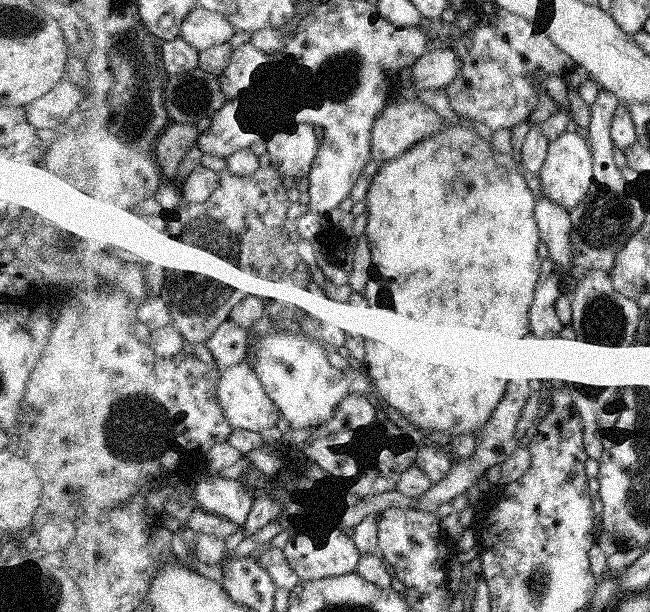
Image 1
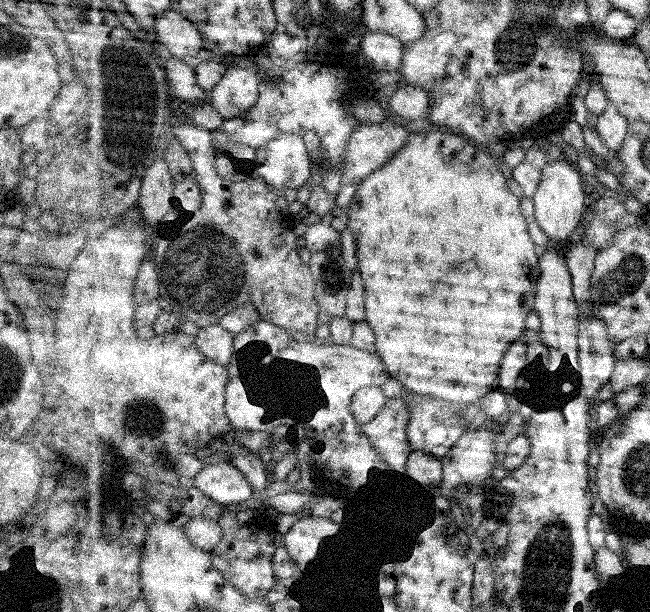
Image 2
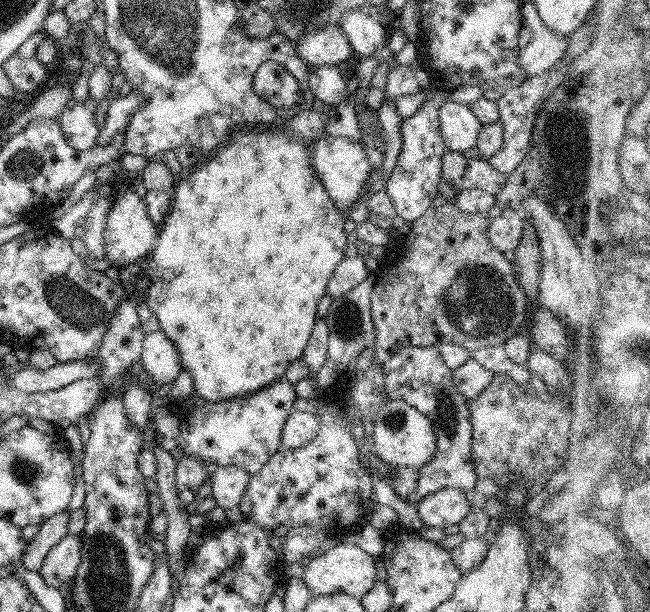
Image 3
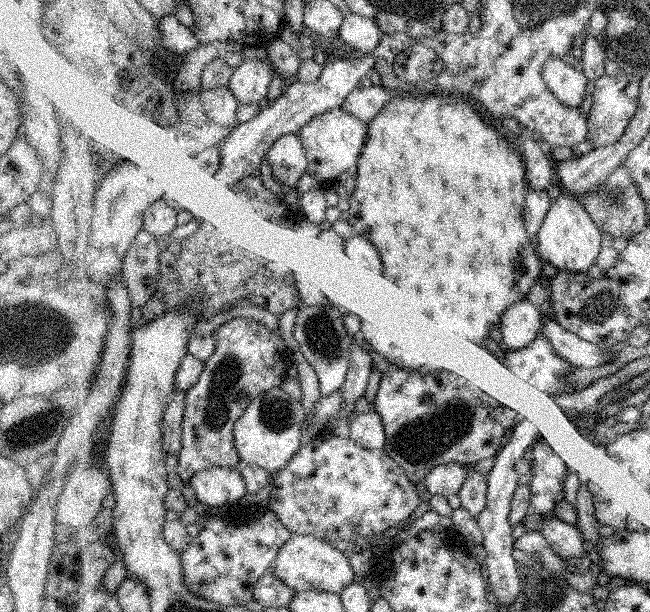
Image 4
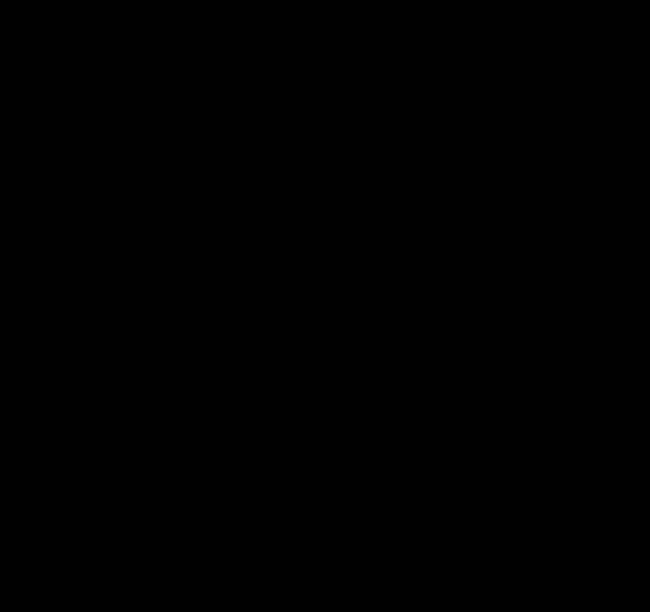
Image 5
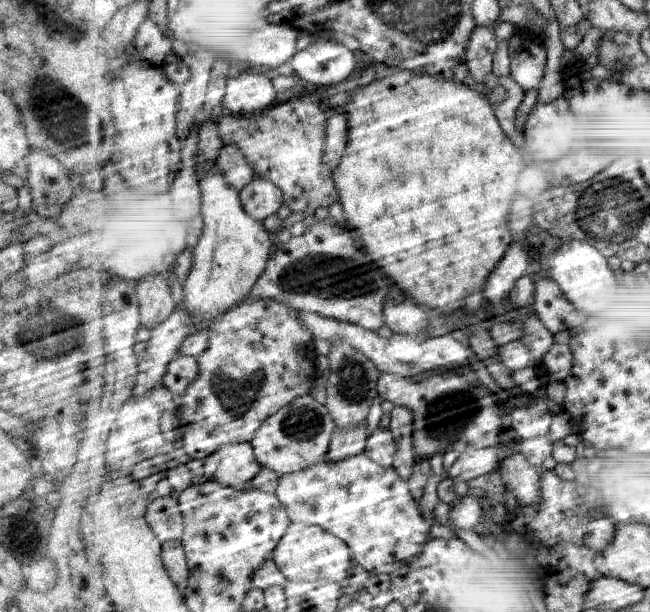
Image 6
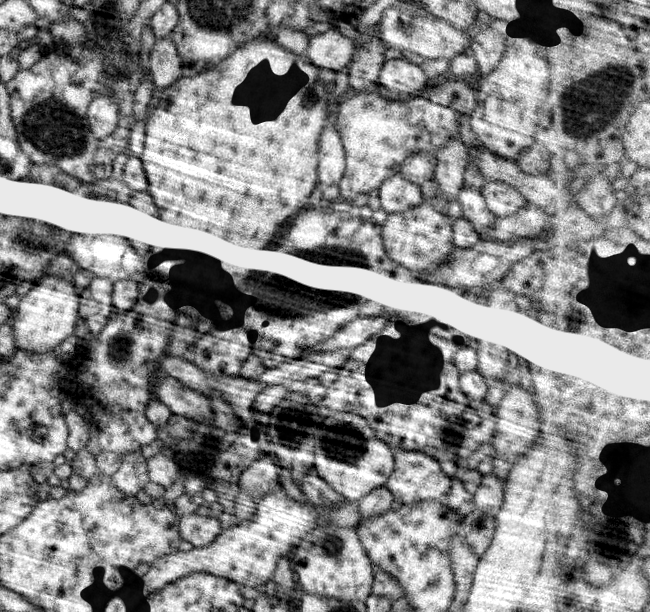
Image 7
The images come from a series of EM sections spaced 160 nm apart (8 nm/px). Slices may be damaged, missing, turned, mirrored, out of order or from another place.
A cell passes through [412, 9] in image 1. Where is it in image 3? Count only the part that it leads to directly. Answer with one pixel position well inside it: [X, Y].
[326, 84]

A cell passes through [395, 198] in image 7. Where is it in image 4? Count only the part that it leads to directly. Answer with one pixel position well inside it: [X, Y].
[289, 159]

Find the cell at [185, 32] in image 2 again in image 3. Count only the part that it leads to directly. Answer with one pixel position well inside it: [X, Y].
[545, 48]

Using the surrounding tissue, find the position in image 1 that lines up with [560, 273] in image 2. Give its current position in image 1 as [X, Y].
[564, 258]

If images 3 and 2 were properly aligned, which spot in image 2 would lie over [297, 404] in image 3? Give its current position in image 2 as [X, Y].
[375, 386]

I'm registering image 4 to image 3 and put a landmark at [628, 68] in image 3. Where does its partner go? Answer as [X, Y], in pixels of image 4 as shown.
[77, 16]

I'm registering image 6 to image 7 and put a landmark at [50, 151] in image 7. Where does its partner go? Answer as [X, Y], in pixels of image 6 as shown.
[603, 163]

